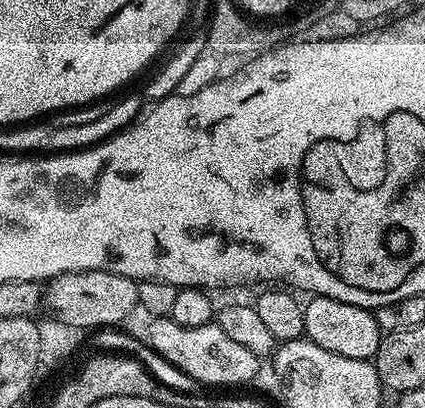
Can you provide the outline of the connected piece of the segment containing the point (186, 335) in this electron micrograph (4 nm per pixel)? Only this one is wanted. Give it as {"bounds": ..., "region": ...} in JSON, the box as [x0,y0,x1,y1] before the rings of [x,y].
{"bounds":[148,317,259,387],"region":[[[157,317],[152,324],[152,333],[148,344],[155,353],[162,355],[172,365],[179,367],[200,385],[211,383],[214,387],[234,387],[237,383],[246,383],[258,371],[259,356],[244,349],[237,341],[232,341],[224,329],[214,323],[200,329],[188,329],[176,325],[169,317]]]}

